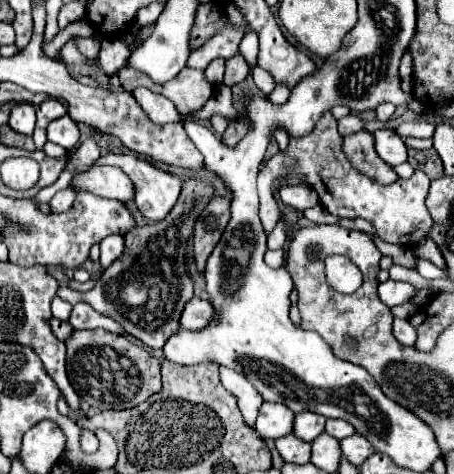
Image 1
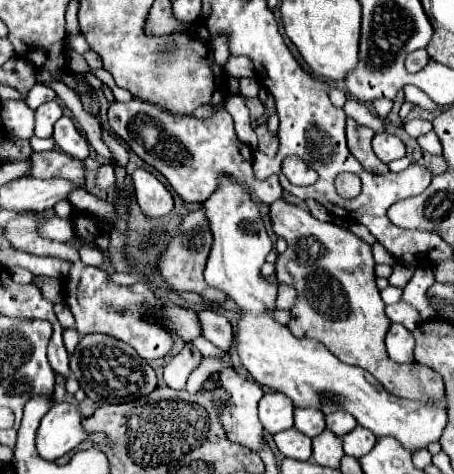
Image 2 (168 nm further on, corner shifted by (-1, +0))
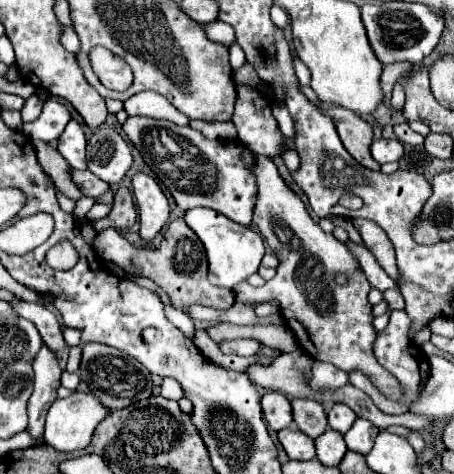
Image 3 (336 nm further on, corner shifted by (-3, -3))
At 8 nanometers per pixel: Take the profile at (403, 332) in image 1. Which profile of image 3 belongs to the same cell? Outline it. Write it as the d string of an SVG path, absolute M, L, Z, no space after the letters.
M394 309L392 315L390 315L390 323L388 323L388 327L386 327L382 333L378 333L376 343L374 343L374 353L376 353L380 365L386 367L386 369L388 369L388 371L402 383L402 387L404 387L404 397L402 397L402 401L390 401L390 399L382 397L382 393L380 393L378 389L372 387L372 383L366 379L366 375L362 375L362 373L350 373L350 383L352 383L354 387L362 389L362 391L374 401L374 405L376 405L380 411L388 413L388 415L400 415L400 413L406 413L408 407L410 407L410 403L416 401L416 395L420 395L420 391L424 389L424 383L426 383L426 379L428 379L428 360L423 355L422 351L420 351L420 347L416 347L416 345L410 341L410 337L408 337L410 327L412 327L412 319L410 319L410 315L408 315L404 309Z

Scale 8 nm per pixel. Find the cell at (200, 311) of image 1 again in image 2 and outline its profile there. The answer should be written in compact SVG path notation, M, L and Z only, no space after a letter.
M212 308L202 310L198 316L202 322L202 336L208 338L216 348L230 352L232 342L234 342L234 332L232 332L230 322Z

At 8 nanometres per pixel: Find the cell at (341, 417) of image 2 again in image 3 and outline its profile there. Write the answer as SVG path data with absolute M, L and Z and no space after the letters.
M336 403L328 411L328 425L330 425L330 429L336 429L342 435L354 425L354 421L356 421L356 413L344 403Z

